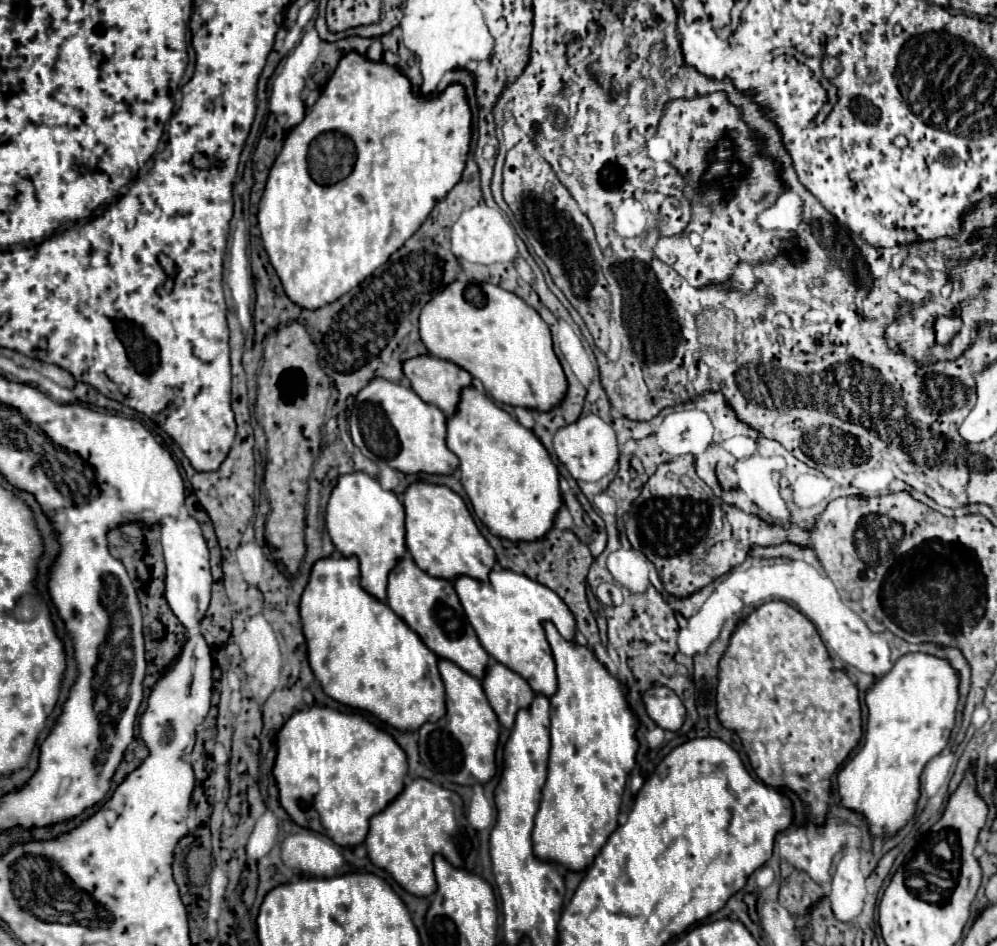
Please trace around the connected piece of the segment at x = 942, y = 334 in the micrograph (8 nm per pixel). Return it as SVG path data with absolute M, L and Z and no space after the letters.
M938 316L936 318L936 340L938 340L938 344L946 344L950 340L950 336L956 334L958 330L960 330L960 318L958 316L952 316L952 318Z

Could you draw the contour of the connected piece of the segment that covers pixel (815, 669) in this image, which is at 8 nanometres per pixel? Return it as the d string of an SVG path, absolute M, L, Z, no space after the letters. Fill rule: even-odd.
M772 600L772 602L766 602L766 604L758 606L756 610L752 610L752 614L736 626L736 630L734 630L734 634L730 638L730 644L728 644L724 656L720 658L720 664L718 664L716 712L718 712L718 718L720 718L722 726L728 728L728 730L732 730L732 732L736 732L742 738L742 746L746 748L748 760L750 760L756 776L762 782L766 782L768 786L774 786L774 788L784 786L784 788L794 790L812 808L812 812L814 812L812 822L822 824L824 818L826 818L826 812L828 812L830 780L832 780L834 772L838 770L838 766L848 758L848 754L852 752L852 748L856 748L858 742L860 742L860 736L862 736L862 710L860 710L860 700L858 700L858 688L856 688L856 684L848 678L848 674L844 670L834 670L832 660L828 656L828 650L826 650L824 642L820 640L814 624L804 614L800 614L794 606L790 606L784 600Z

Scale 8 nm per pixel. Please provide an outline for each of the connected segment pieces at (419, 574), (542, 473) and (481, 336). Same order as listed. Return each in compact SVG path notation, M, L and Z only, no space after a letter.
M404 556L390 574L388 580L388 606L422 638L422 642L444 660L454 662L470 676L482 680L490 662L490 656L476 638L464 608L458 600L454 584L450 580L432 578L424 570L418 570L410 556Z
M474 386L462 390L462 398L456 414L448 420L448 436L446 446L460 460L462 486L472 502L472 508L480 522L498 538L506 538L510 542L534 542L544 538L546 532L554 526L556 512L562 506L560 484L558 484L558 468L554 466L548 450L534 436L532 430L526 430L518 420L514 420L506 410L498 408L490 398L480 394Z
M456 280L450 286L446 286L442 294L436 294L422 308L420 338L432 356L450 360L456 366L470 372L472 378L478 378L484 390L496 402L508 404L508 406L522 406L522 408L538 410L538 412L548 412L556 408L566 396L568 380L560 366L560 360L556 358L552 350L552 336L550 336L548 324L522 298L494 284L484 284L484 282L468 284L468 282Z

